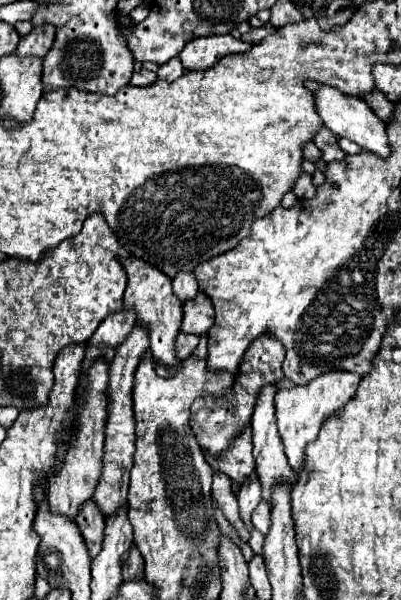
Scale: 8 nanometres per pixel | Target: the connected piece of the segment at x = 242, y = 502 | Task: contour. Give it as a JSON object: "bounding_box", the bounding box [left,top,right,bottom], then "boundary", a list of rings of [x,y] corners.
{"bounding_box":[239,479,261,531],"boundary":[[[251,479],[251,483],[247,483],[247,487],[243,487],[243,491],[239,491],[239,513],[241,513],[241,521],[245,523],[247,531],[253,531],[251,513],[255,511],[259,501],[261,501],[259,483],[255,483],[255,479]]]}

